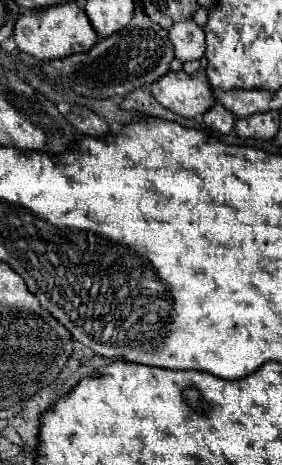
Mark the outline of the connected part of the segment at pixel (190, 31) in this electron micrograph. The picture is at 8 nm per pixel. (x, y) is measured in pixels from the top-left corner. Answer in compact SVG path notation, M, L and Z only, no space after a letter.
M182 21L176 23L170 31L168 37L174 45L176 59L180 61L194 61L204 55L204 31L194 23L194 21Z

